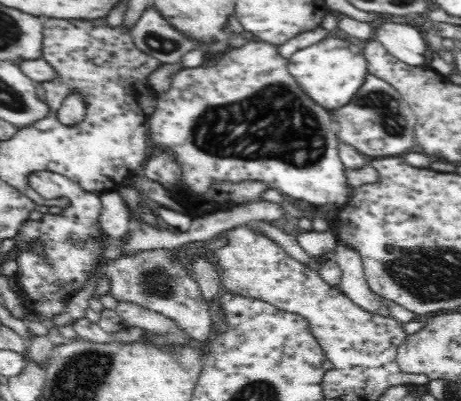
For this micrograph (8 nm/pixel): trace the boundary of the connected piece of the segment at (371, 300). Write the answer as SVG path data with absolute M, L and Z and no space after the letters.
M338 241L338 249L334 259L343 270L341 288L343 293L361 308L371 314L378 314L381 307L385 306L383 297L377 295L367 284L363 271L363 262L355 250Z

